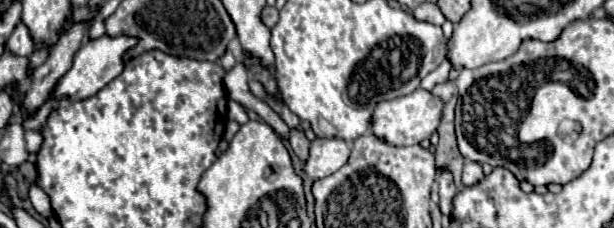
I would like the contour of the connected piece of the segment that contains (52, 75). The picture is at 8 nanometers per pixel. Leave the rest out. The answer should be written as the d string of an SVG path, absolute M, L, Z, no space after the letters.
M93 19L71 23L61 33L59 41L51 47L47 61L33 71L31 89L25 95L25 107L29 113L33 113L33 109L37 109L37 105L43 105L49 99L53 85L57 85L57 81L69 71L69 65L73 63L73 55L81 47L83 37L85 37L87 29L91 27L91 23L93 23Z

